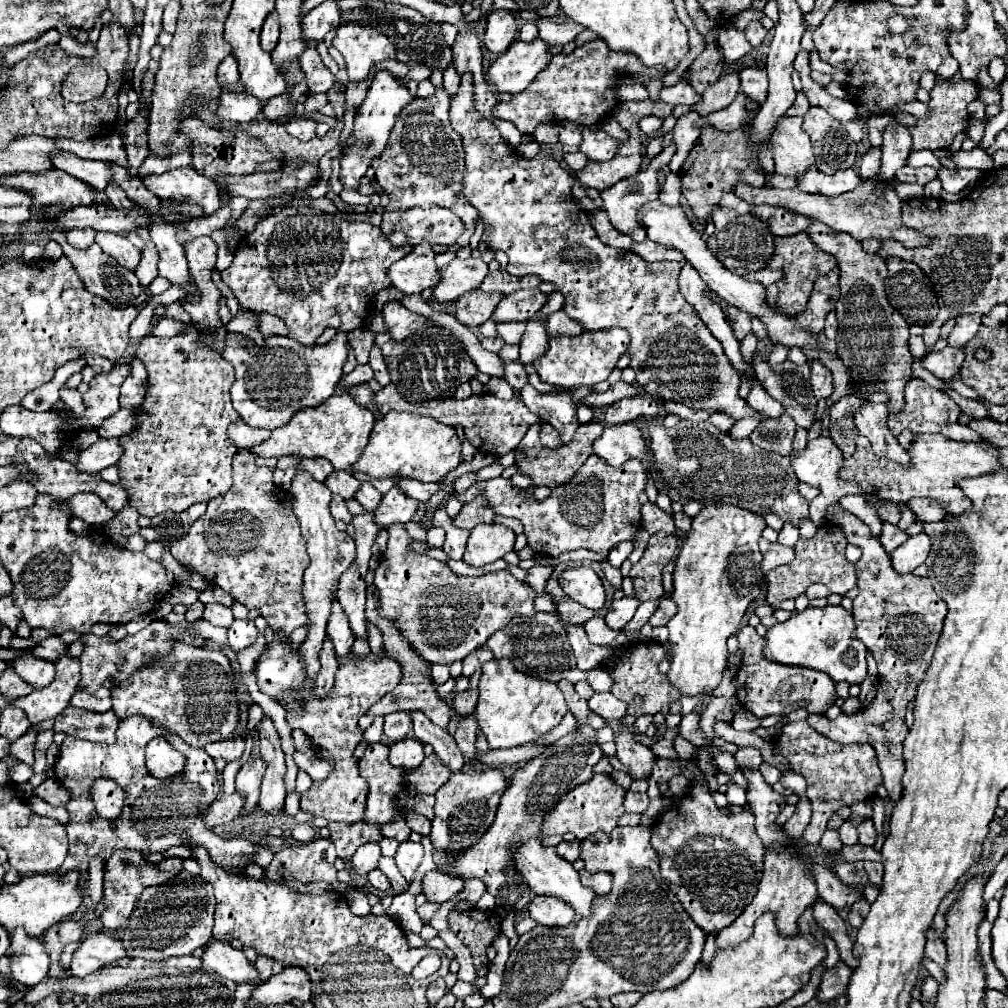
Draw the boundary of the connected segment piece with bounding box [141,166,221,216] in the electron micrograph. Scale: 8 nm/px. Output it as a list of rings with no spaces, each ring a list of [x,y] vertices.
[[[189,166],[167,170],[159,176],[143,176],[141,180],[145,180],[145,188],[149,188],[149,192],[153,192],[157,198],[197,204],[205,210],[207,216],[221,208],[217,184],[197,174]]]

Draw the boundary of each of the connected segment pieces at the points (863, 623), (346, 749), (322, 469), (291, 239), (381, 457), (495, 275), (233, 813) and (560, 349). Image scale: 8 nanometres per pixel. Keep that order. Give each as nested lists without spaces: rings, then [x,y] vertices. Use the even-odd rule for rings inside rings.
[[[839,504],[827,508],[827,520],[839,524],[847,534],[847,540],[861,546],[863,556],[855,562],[857,568],[857,588],[859,596],[853,600],[855,636],[873,652],[879,666],[879,686],[875,700],[857,710],[855,714],[839,714],[835,720],[827,720],[823,714],[809,714],[807,722],[823,736],[841,742],[869,742],[879,758],[879,768],[883,772],[883,786],[893,802],[901,798],[901,776],[905,774],[903,764],[903,740],[909,732],[905,724],[905,708],[915,698],[915,690],[923,680],[925,670],[935,652],[935,644],[941,636],[943,620],[947,614],[945,602],[935,594],[927,578],[917,578],[913,574],[897,574],[891,566],[891,558],[881,548],[869,532],[869,526],[861,522],[851,512],[843,510]]]
[[[349,656],[343,658],[335,682],[329,694],[323,696],[323,702],[319,702],[319,696],[315,692],[301,694],[301,708],[303,712],[289,712],[287,710],[287,724],[291,730],[299,728],[303,730],[311,740],[313,748],[323,756],[323,760],[333,760],[335,768],[333,772],[321,780],[313,782],[307,792],[301,794],[301,810],[311,812],[315,816],[321,816],[329,822],[361,822],[365,820],[365,800],[367,800],[367,780],[359,776],[359,760],[353,756],[357,744],[363,738],[363,730],[359,728],[359,718],[367,714],[367,710],[383,698],[387,692],[393,692],[393,688],[401,682],[401,666],[397,660],[391,658],[359,658]],[[307,716],[313,716],[317,720],[307,720]]]
[[[305,458],[299,462],[299,468],[309,472],[311,476],[315,476],[315,480],[319,480],[319,482],[323,482],[333,472],[333,466],[325,458],[311,458],[311,460]]]
[[[287,206],[281,212],[261,220],[255,232],[239,242],[235,258],[231,266],[221,272],[221,278],[233,290],[241,308],[279,316],[289,328],[289,338],[301,342],[303,346],[313,346],[329,326],[345,332],[363,328],[369,320],[375,294],[391,286],[391,280],[387,276],[389,266],[401,260],[405,254],[407,248],[393,246],[381,228],[375,228],[369,222],[349,222],[337,214],[323,210]]]
[[[387,412],[375,422],[369,444],[365,446],[353,470],[373,478],[415,478],[421,482],[443,482],[445,474],[463,462],[461,440],[453,426],[445,426],[431,416],[411,412]]]
[[[495,270],[489,272],[487,278],[483,280],[483,284],[479,286],[483,292],[515,292],[515,290],[529,290],[529,288],[537,288],[541,284],[541,278],[537,276],[523,276],[523,278],[515,278],[511,276],[507,270]]]
[[[235,792],[231,796],[221,794],[209,808],[205,808],[205,826],[213,828],[219,824],[227,824],[233,818],[237,818],[241,814],[245,800]]]
[[[623,328],[583,332],[581,336],[575,338],[557,336],[557,340],[549,340],[549,348],[533,364],[537,368],[541,382],[545,384],[553,384],[561,388],[591,386],[601,380],[607,380],[617,360],[627,352],[627,346],[629,346],[629,334]]]

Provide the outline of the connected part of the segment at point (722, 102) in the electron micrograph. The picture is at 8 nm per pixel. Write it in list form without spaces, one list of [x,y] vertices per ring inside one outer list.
[[[731,72],[731,74],[721,76],[713,86],[709,86],[703,92],[701,104],[675,106],[672,114],[675,118],[679,118],[679,116],[683,116],[689,110],[697,110],[701,116],[707,116],[707,114],[711,114],[715,110],[721,110],[723,106],[729,106],[737,94],[739,94],[739,74]]]

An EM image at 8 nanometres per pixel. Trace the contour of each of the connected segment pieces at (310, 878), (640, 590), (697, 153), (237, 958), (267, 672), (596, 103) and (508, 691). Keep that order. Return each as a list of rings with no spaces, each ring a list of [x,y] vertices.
[[[317,838],[317,840],[313,840],[313,842],[293,844],[293,846],[287,846],[287,848],[275,852],[271,864],[265,868],[265,874],[267,874],[267,878],[273,880],[273,882],[279,882],[279,880],[297,880],[297,882],[309,884],[309,882],[321,882],[321,880],[323,880],[323,882],[331,884],[335,890],[339,890],[341,894],[349,894],[349,892],[353,892],[355,888],[347,888],[347,882],[337,880],[335,860],[337,860],[337,854],[335,854],[333,842],[331,842],[331,840]]]
[[[657,532],[651,536],[643,558],[631,568],[635,596],[641,602],[657,600],[665,594],[661,572],[663,572],[663,566],[677,556],[677,552],[679,552],[679,544],[673,534]]]
[[[703,128],[699,142],[689,152],[689,158],[683,162],[683,168],[679,172],[681,176],[681,192],[689,200],[693,212],[705,222],[713,208],[719,204],[719,198],[723,192],[733,192],[737,182],[747,182],[751,186],[763,186],[765,174],[753,172],[749,164],[745,164],[745,132],[719,132],[715,128]]]
[[[209,940],[209,944],[203,950],[201,956],[201,966],[205,970],[213,970],[219,976],[233,980],[233,982],[241,982],[241,980],[251,980],[253,986],[257,986],[257,970],[249,964],[249,960],[245,958],[245,954],[241,950],[231,948],[231,944],[227,942],[219,942],[219,940]]]
[[[275,632],[273,642],[267,642],[259,660],[263,664],[255,664],[253,668],[257,686],[275,702],[285,700],[291,690],[297,690],[307,682],[299,646],[293,646],[291,638],[285,640],[285,632]]]
[[[595,40],[595,42],[587,42],[583,46],[577,46],[571,54],[555,54],[551,58],[551,64],[529,84],[529,88],[525,88],[519,94],[511,96],[511,102],[497,102],[497,106],[493,108],[493,116],[501,118],[501,120],[509,120],[517,126],[517,130],[521,134],[533,134],[535,128],[539,124],[553,124],[553,122],[561,122],[561,120],[571,120],[583,126],[591,126],[597,124],[599,120],[603,120],[601,116],[607,116],[613,112],[613,106],[617,104],[617,84],[615,78],[619,76],[643,76],[647,80],[655,80],[667,74],[667,68],[649,68],[645,64],[641,64],[641,60],[637,60],[637,56],[629,56],[629,52],[613,52],[611,48],[607,48],[605,40]]]
[[[489,660],[479,678],[479,700],[475,718],[485,734],[489,748],[513,748],[539,740],[567,714],[567,704],[555,682],[539,680],[517,672],[509,660]]]

